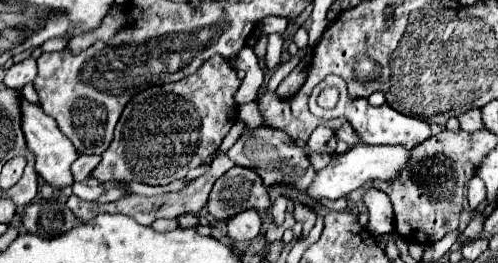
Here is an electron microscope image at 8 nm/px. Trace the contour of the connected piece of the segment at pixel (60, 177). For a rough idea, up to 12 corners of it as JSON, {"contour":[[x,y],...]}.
{"contour":[[19,97],[35,171],[53,187],[73,183],[73,143],[39,105]]}

